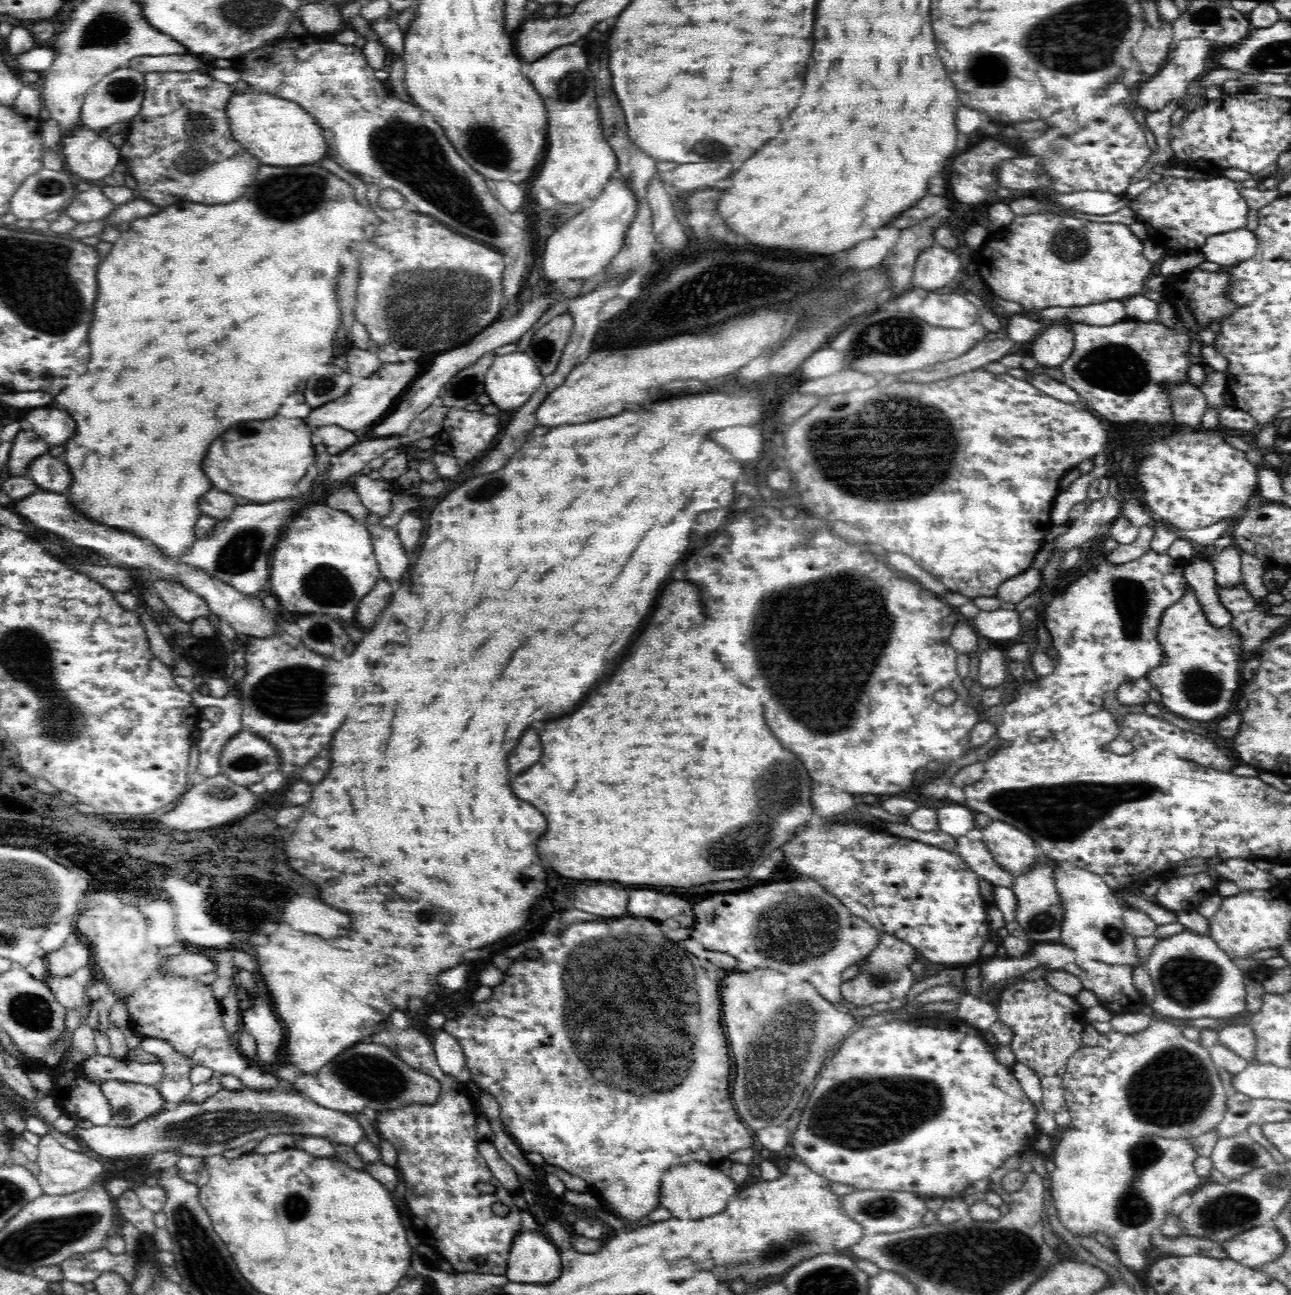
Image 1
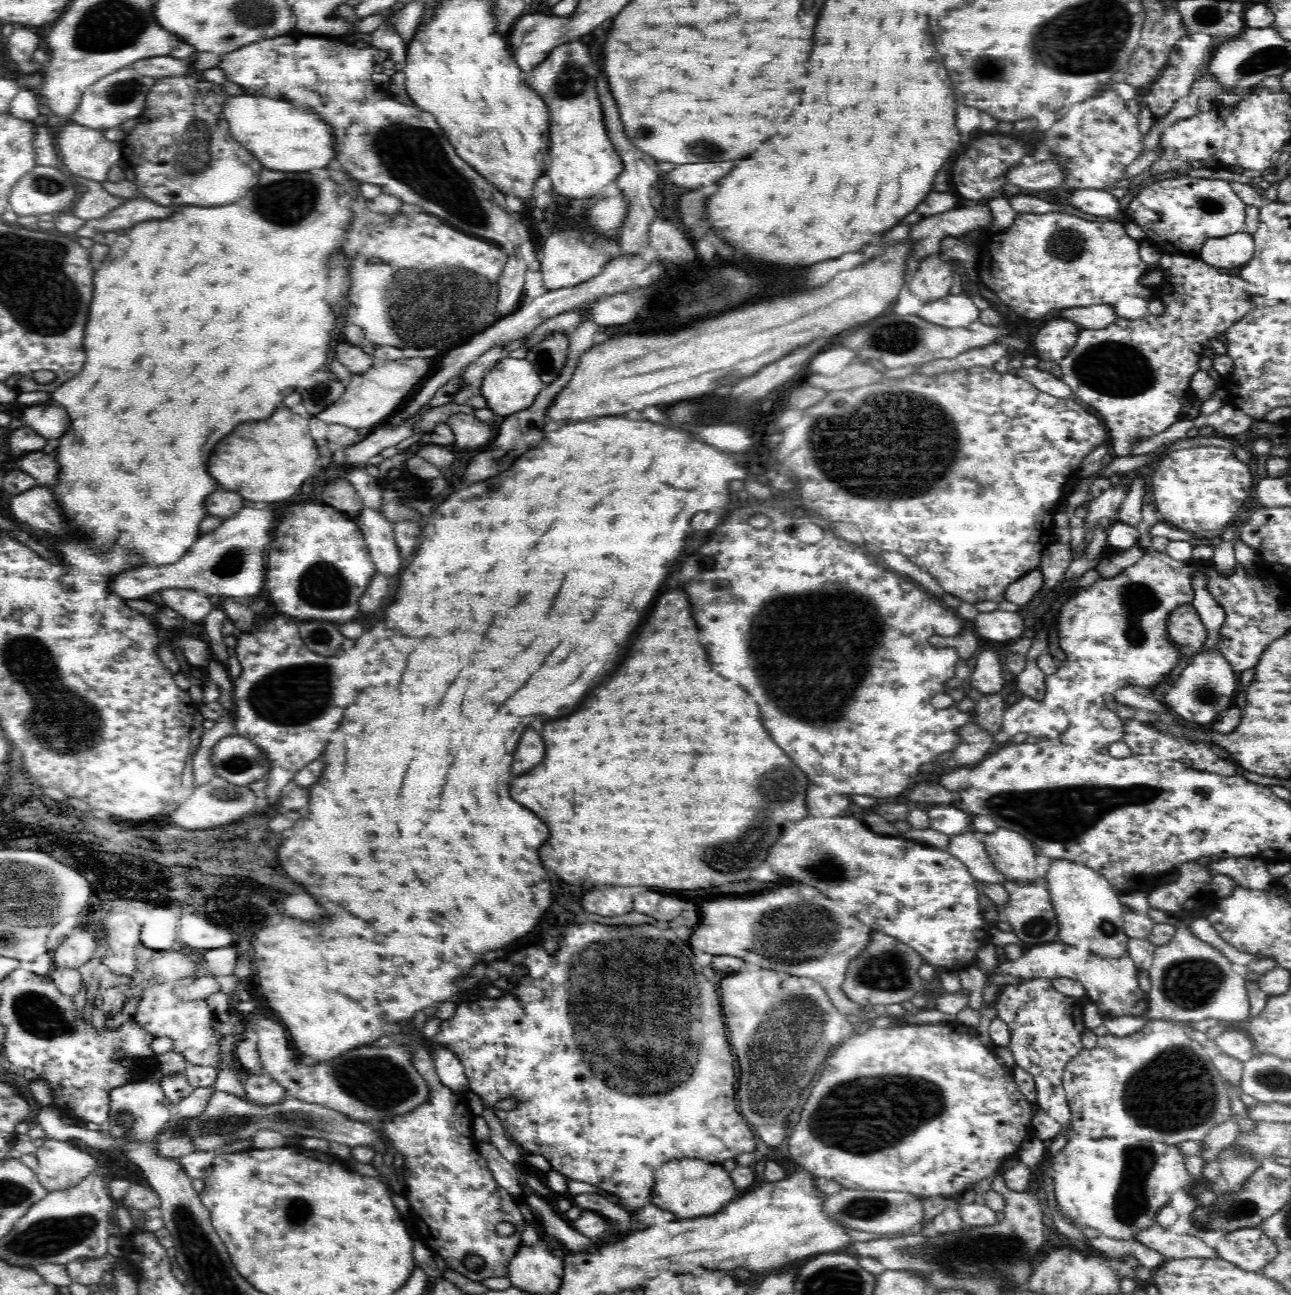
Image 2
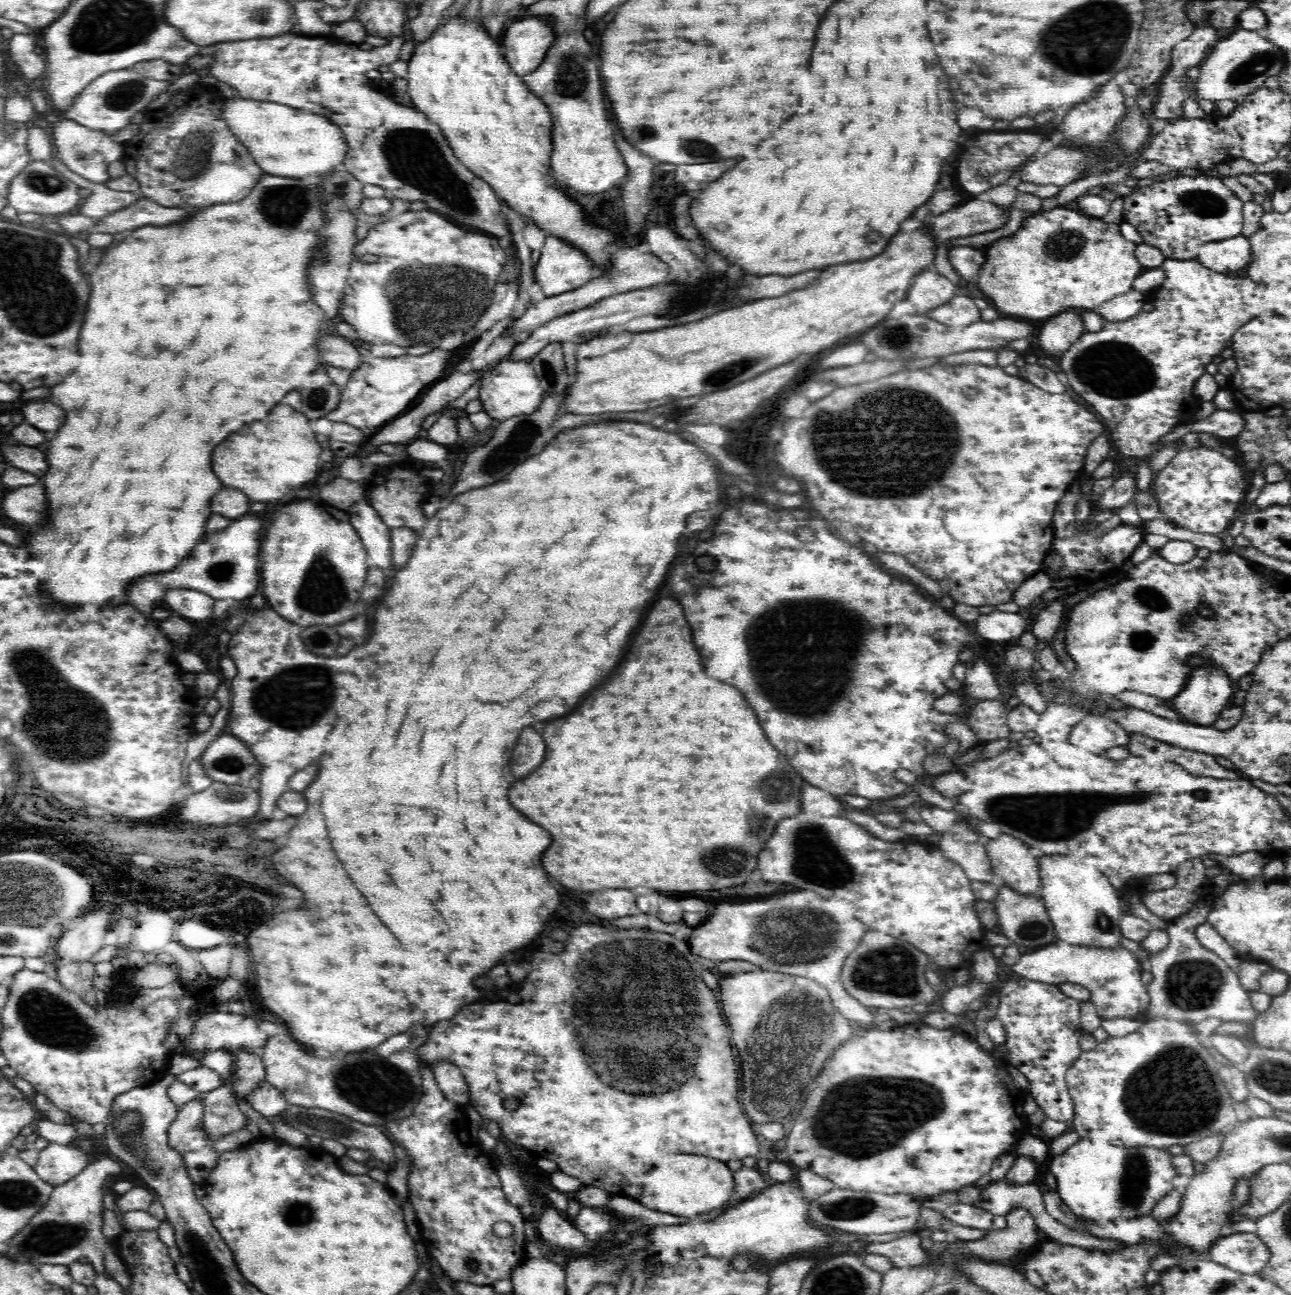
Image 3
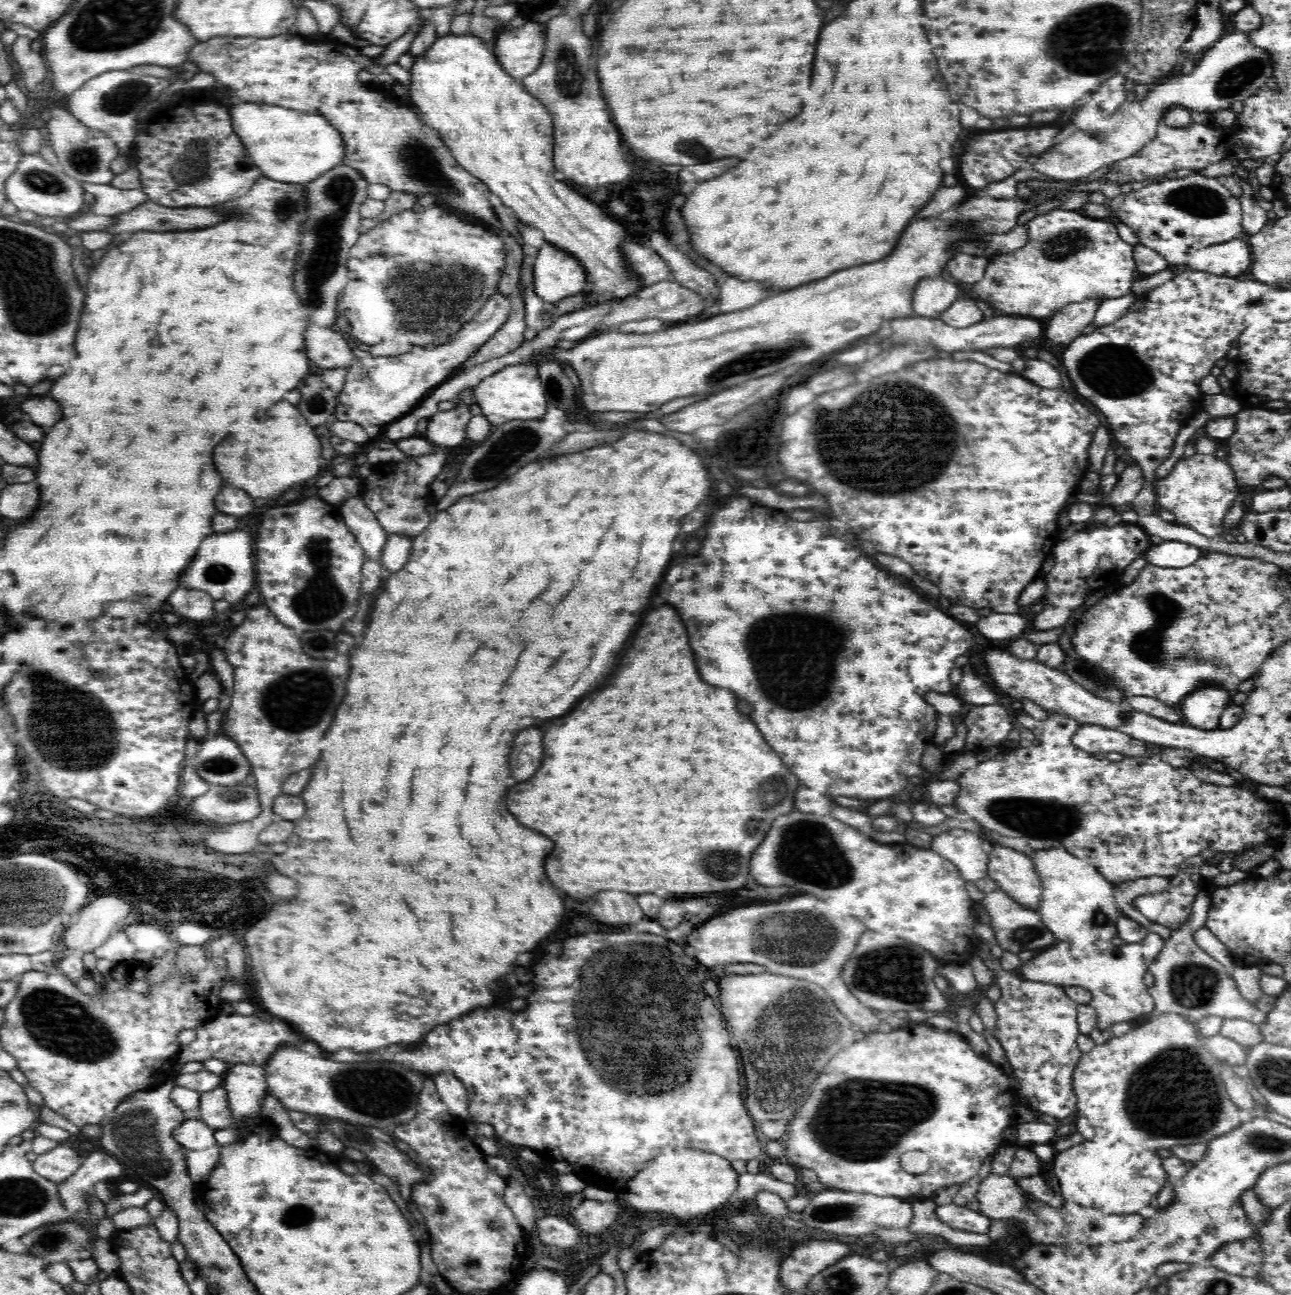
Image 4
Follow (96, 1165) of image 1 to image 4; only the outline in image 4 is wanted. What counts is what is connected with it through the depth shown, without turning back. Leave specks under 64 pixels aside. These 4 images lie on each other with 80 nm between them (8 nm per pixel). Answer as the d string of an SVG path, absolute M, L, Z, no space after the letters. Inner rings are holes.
M60 1143L52 1148L50 1152L38 1155L33 1165L34 1170L40 1176L52 1182L61 1183L78 1170L81 1161L82 1158L76 1150Z

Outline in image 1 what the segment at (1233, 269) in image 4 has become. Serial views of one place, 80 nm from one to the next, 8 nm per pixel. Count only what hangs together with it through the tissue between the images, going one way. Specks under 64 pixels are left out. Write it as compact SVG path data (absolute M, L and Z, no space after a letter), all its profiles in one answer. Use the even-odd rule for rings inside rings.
M1248 229L1231 230L1227 233L1213 234L1200 248L1208 262L1234 266L1239 262L1254 258L1258 252L1256 235Z

